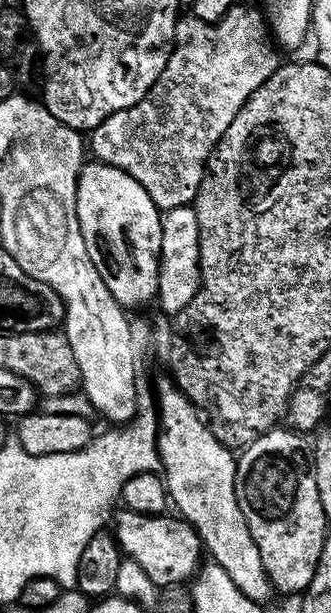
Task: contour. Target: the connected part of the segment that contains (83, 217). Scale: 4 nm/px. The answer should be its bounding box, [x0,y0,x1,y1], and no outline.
[77,163,163,310]

